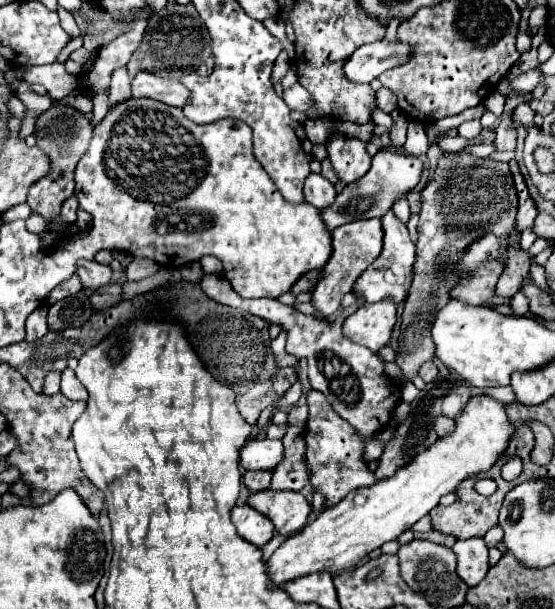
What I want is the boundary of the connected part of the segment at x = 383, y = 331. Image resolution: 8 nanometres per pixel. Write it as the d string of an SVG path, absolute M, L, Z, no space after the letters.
M390 298L376 304L362 304L354 314L344 320L342 334L372 352L388 344L396 322L396 306Z

